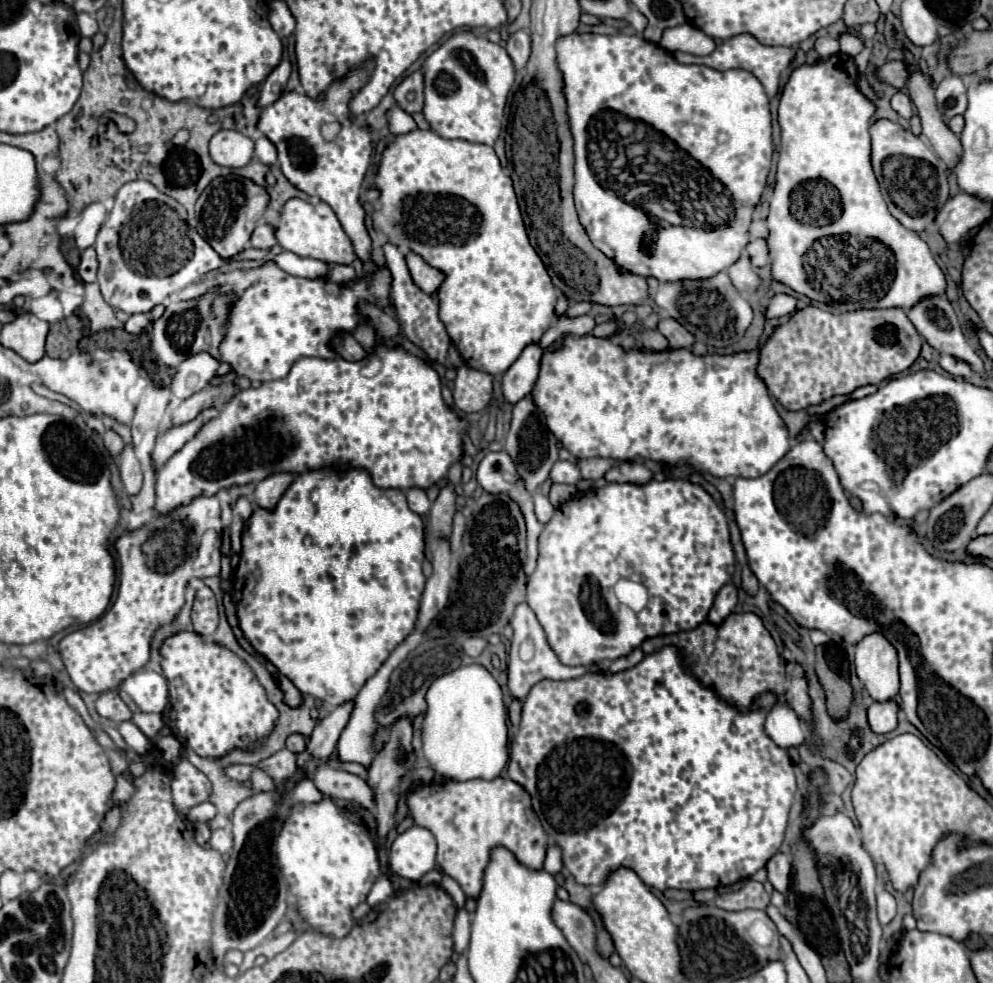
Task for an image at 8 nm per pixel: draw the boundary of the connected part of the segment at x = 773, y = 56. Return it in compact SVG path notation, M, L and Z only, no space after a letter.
M741 33L741 35L735 35L727 41L723 41L711 55L705 55L705 57L697 57L697 55L691 55L691 53L673 53L673 57L679 61L679 63L695 63L695 65L707 65L711 69L717 69L717 71L727 71L727 69L745 69L749 73L753 73L767 97L775 97L777 91L779 91L779 77L781 73L791 65L791 61L795 59L795 51L791 47L769 47L769 45L763 45L759 43L755 37L751 37L749 33Z

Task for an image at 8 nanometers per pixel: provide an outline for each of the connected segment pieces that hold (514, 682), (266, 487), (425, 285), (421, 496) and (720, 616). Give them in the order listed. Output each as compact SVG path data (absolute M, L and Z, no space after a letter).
M519 603L513 617L511 617L511 627L513 627L513 639L511 639L511 649L509 649L509 691L517 699L525 699L531 687L543 679L553 679L553 681L567 681L567 679L577 679L587 673L587 667L569 667L563 665L553 649L549 647L543 627L539 625L535 613L527 603Z
M277 473L277 475L271 475L263 481L259 481L257 489L255 489L255 505L261 509L267 509L267 511L275 509L275 505L279 503L283 493L291 485L291 481L293 481L291 473Z
M413 253L407 255L407 267L409 267L413 283L427 295L433 295L445 279L445 275L441 271L429 267L419 255L413 255Z
M411 487L411 489L405 491L405 495L407 495L407 501L409 501L409 509L411 509L411 511L415 511L415 513L419 513L419 515L429 513L431 501L427 499L427 493L425 493L423 489Z
M727 583L727 585L721 587L721 591L717 593L715 603L713 603L711 611L709 611L707 621L719 625L719 623L733 611L735 603L737 603L737 587L735 587L733 583Z

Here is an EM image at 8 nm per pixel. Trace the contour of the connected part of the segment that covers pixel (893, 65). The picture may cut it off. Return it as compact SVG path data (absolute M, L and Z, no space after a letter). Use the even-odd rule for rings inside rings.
M889 61L885 65L881 65L877 71L875 71L877 79L891 85L891 87L905 87L907 85L907 65L903 61Z

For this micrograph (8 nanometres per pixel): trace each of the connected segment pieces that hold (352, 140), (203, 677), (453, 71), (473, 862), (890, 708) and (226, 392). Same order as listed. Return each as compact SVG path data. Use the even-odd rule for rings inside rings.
M371 61L357 71L351 71L343 81L335 81L321 99L311 99L295 91L283 93L279 101L263 109L257 123L259 131L277 147L285 177L297 189L305 191L307 195L317 195L335 211L345 233L353 241L355 255L365 265L365 273L373 271L373 263L369 261L371 239L365 229L365 211L359 201L359 189L371 161L371 133L365 125L359 127L349 119L349 101L357 93L357 89L365 85L369 71ZM333 121L339 121L341 131L333 141L325 141L321 135L321 125Z
M185 631L163 643L161 657L163 657L161 659L163 675L169 681L167 715L169 715L169 723L171 723L171 733L187 749L191 747L201 757L221 757L227 751L231 751L233 747L245 747L245 749L253 747L253 745L257 745L257 741L261 737L269 735L279 713L269 703L265 689L259 685L253 671L235 653L231 653L229 649L225 649L221 645L201 641L201 637L195 635L193 631Z
M459 31L451 35L443 45L439 45L421 67L425 77L425 107L423 115L431 125L431 131L445 139L467 139L473 143L493 145L501 133L503 109L507 103L507 95L511 85L515 83L515 67L499 43L489 41L487 37L479 37L473 31Z
M495 777L491 781L469 779L469 781L443 781L443 783L421 785L415 791L407 793L407 807L415 825L425 827L435 835L439 869L445 875L453 877L461 885L467 897L473 897L473 899L479 897L483 889L483 871L489 865L489 857L495 847L509 849L515 855L515 859L529 869L535 869L535 871L543 869L545 853L549 847L549 837L545 829L539 825L539 819L535 817L529 793L511 779Z
M883 701L873 703L869 707L869 725L875 733L889 733L897 727L897 713L899 705L895 701Z
M225 383L225 385L211 385L195 395L191 395L189 399L185 399L175 411L173 411L173 417L171 417L171 425L183 425L187 421L191 421L197 413L201 413L203 409L207 407L219 407L223 405L227 399L231 399L237 391L233 389L231 383Z

